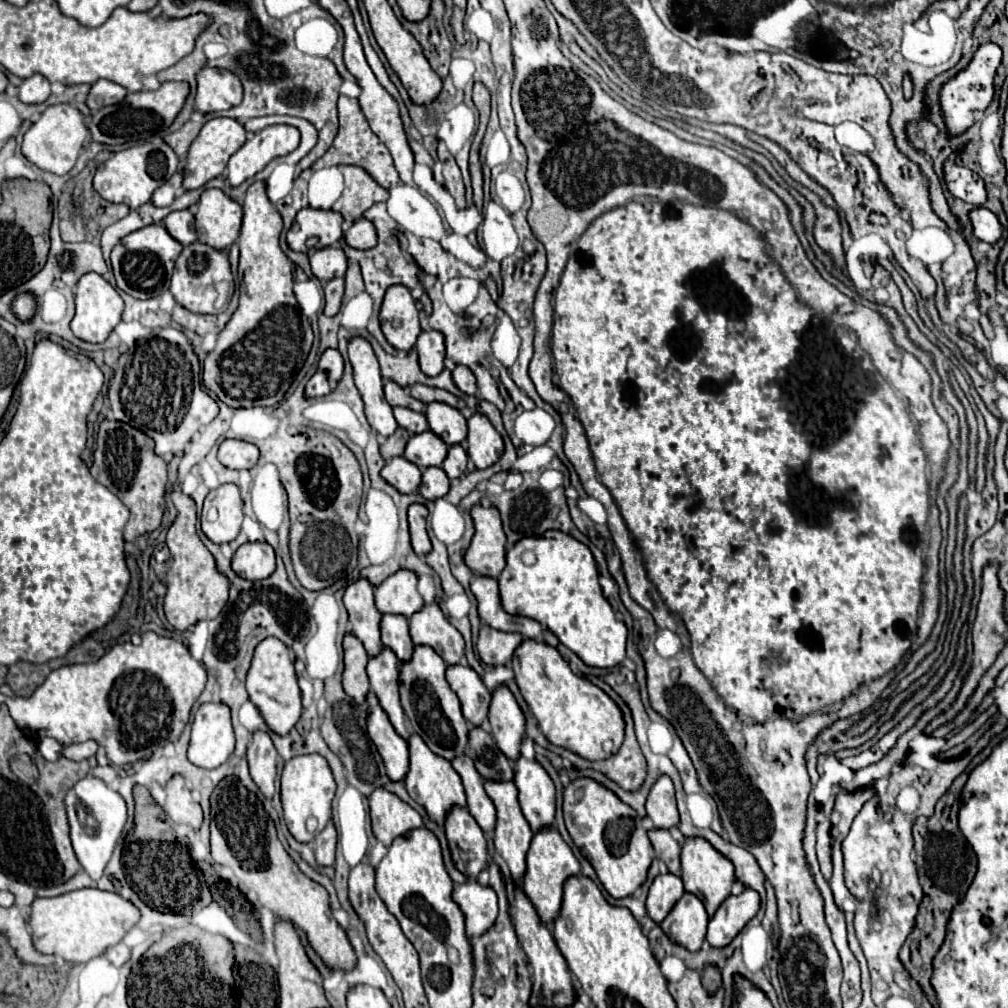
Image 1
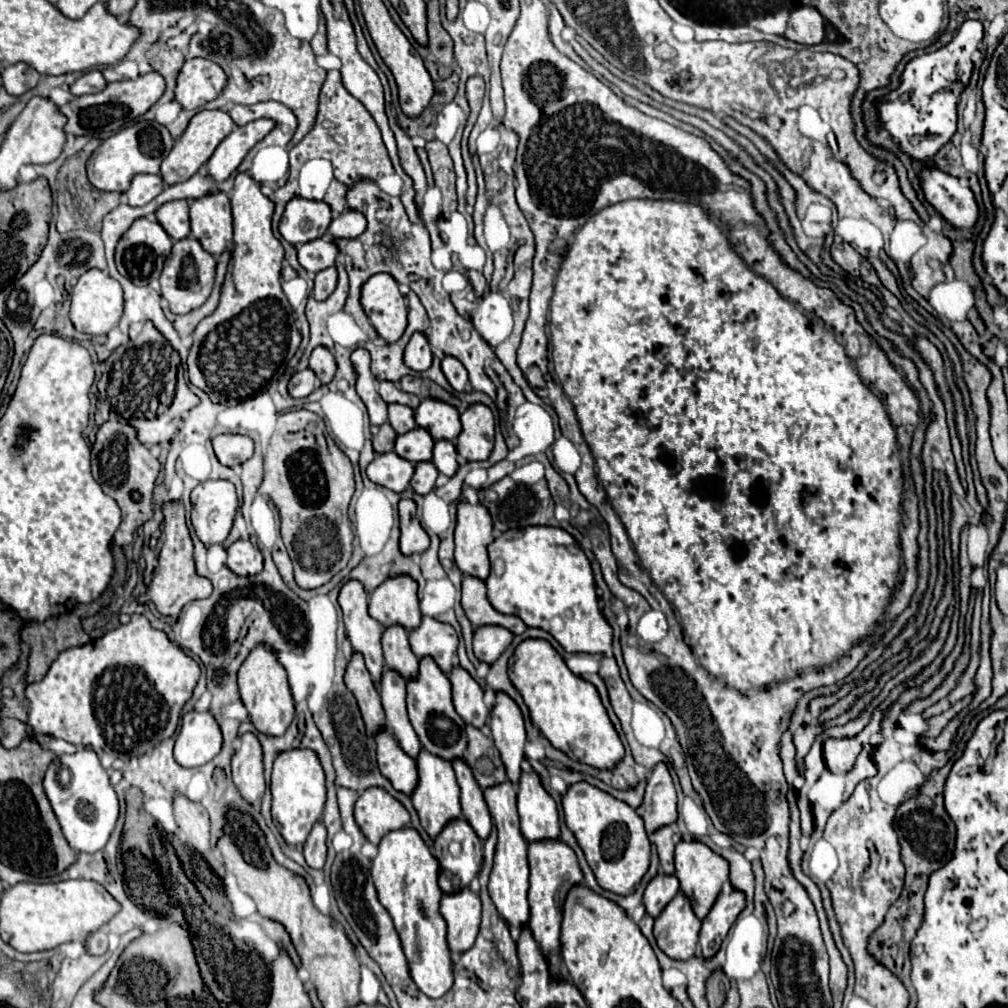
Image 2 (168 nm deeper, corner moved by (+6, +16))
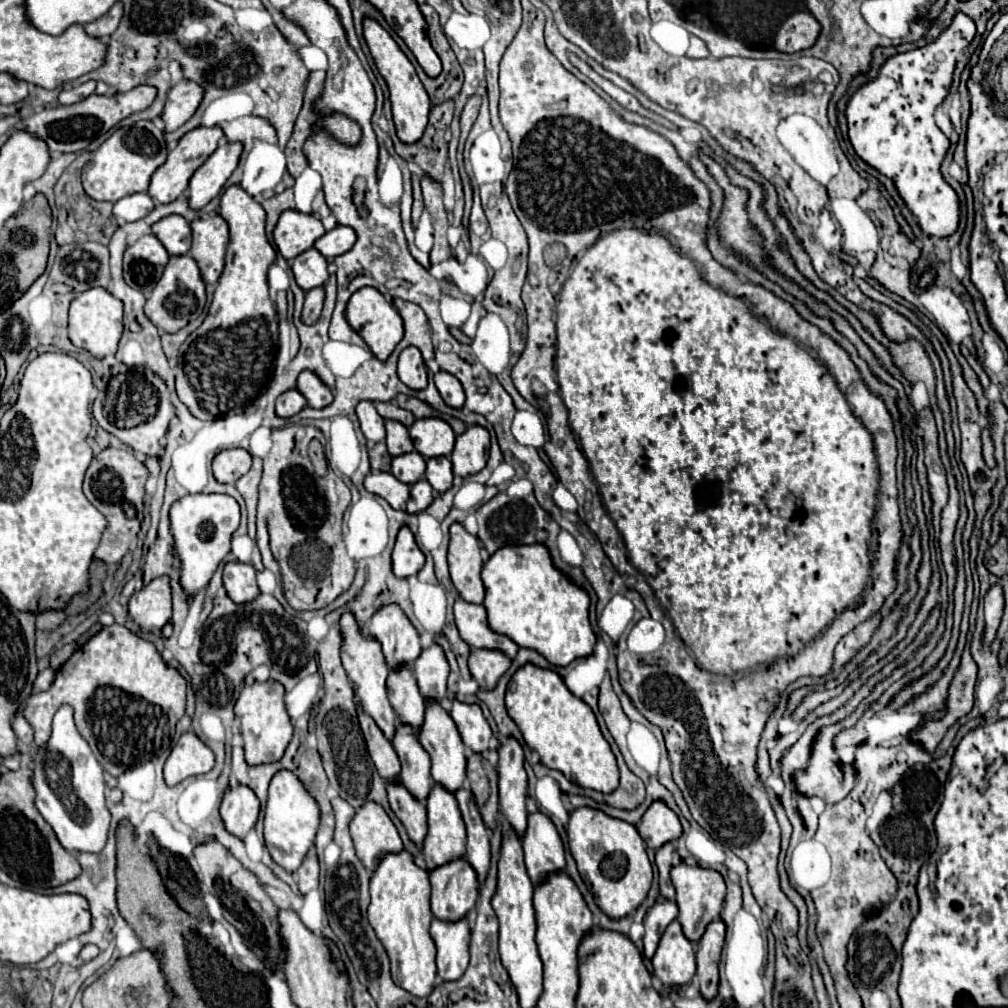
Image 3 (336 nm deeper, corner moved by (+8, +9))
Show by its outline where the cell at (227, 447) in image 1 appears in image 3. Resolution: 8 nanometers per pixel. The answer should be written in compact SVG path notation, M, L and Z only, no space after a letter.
M225 449L213 459L213 475L219 483L235 483L251 469L251 455L245 449Z

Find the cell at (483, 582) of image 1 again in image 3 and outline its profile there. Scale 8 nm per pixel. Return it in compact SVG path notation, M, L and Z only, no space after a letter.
M457 597L455 601L455 623L463 637L463 641L469 647L475 649L499 649L511 659L517 655L519 645L513 639L507 639L507 635L499 635L491 631L485 615L485 607L477 603L467 603L465 599Z

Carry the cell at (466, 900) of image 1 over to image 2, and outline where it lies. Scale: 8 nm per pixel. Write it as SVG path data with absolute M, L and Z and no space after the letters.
M469 888L457 892L457 896L443 896L441 916L447 924L447 946L451 954L467 952L477 938L481 920L481 900Z

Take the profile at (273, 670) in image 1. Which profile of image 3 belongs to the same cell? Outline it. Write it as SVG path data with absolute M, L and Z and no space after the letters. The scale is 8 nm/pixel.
M255 681L251 685L245 685L237 703L235 703L235 715L241 725L241 735L245 739L245 759L249 765L259 763L271 763L281 759L287 743L293 735L293 725L289 719L289 713L285 709L285 687L275 681Z

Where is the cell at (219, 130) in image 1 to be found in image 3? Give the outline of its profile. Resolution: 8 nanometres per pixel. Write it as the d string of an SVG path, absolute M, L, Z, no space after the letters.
M195 127L193 131L185 133L181 137L181 141L177 143L177 147L173 151L169 151L167 155L167 161L153 173L151 177L151 183L149 183L149 189L147 193L159 201L159 203L171 203L175 201L179 195L183 195L183 191L187 189L189 185L189 179L191 175L207 161L207 157L215 151L219 139L223 137L223 129L221 127Z

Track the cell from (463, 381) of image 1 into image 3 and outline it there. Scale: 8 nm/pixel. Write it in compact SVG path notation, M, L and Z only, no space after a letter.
M437 371L435 385L437 385L443 401L449 407L463 407L465 395L463 395L463 387L461 387L459 379L455 379L455 375L447 375L447 371Z

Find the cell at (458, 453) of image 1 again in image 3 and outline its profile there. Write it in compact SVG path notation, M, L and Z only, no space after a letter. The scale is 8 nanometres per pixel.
M431 457L431 459L427 459L425 479L439 493L445 493L447 489L451 489L451 485L453 485L451 461L447 457Z

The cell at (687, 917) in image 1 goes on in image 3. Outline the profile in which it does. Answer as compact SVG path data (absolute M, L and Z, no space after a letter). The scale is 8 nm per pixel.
M679 921L667 925L661 935L659 947L653 955L655 977L663 983L663 989L673 989L679 983L689 983L695 973L693 943L683 935Z

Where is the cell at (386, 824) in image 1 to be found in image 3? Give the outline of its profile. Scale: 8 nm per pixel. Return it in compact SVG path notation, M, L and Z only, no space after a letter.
M365 803L359 807L349 829L357 857L371 871L387 853L403 849L395 823L379 803Z

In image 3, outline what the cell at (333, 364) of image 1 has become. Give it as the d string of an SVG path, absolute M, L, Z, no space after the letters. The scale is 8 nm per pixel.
M301 371L299 379L297 379L297 389L305 395L309 407L319 409L319 407L325 407L333 401L331 389L313 371Z

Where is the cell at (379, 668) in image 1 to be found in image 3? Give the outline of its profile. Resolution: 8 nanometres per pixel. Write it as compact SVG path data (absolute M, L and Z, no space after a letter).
M399 723L395 725L395 739L393 747L401 759L401 781L403 785L417 797L417 799L427 799L433 779L429 773L431 761L427 751L423 751L423 745L417 741L415 733L411 731L411 727L407 727L407 723Z

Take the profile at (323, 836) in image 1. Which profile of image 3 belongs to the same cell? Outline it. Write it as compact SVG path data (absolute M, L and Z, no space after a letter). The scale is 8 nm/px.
M311 849L311 853L307 855L307 859L301 863L301 867L293 873L301 893L309 893L311 889L315 889L319 885L319 861L315 851Z

